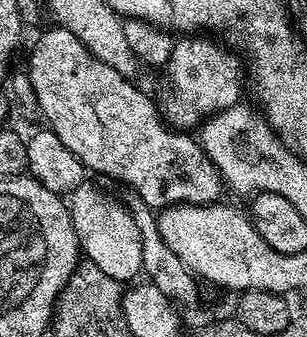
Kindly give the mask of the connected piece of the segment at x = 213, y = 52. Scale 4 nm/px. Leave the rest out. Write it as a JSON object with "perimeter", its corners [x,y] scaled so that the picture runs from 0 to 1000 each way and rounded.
{"perimeter":[[[622,101],[606,113],[570,119],[570,145],[557,154],[557,169],[544,175],[537,217],[557,252],[544,261],[544,276],[524,297],[524,341],[547,371],[570,386],[635,386],[658,371],[661,359],[697,344],[704,332],[726,332],[736,320],[782,306],[779,285],[779,178],[765,166],[749,166],[726,142],[710,142],[687,119],[671,119],[671,104]]]}

